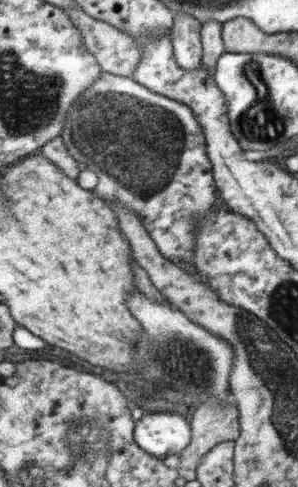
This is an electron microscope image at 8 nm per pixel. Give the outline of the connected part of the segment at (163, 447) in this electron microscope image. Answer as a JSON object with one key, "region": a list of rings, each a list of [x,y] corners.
{"region":[[[146,412],[135,424],[134,440],[145,452],[163,460],[166,456],[177,455],[191,442],[191,424],[181,412]]]}

